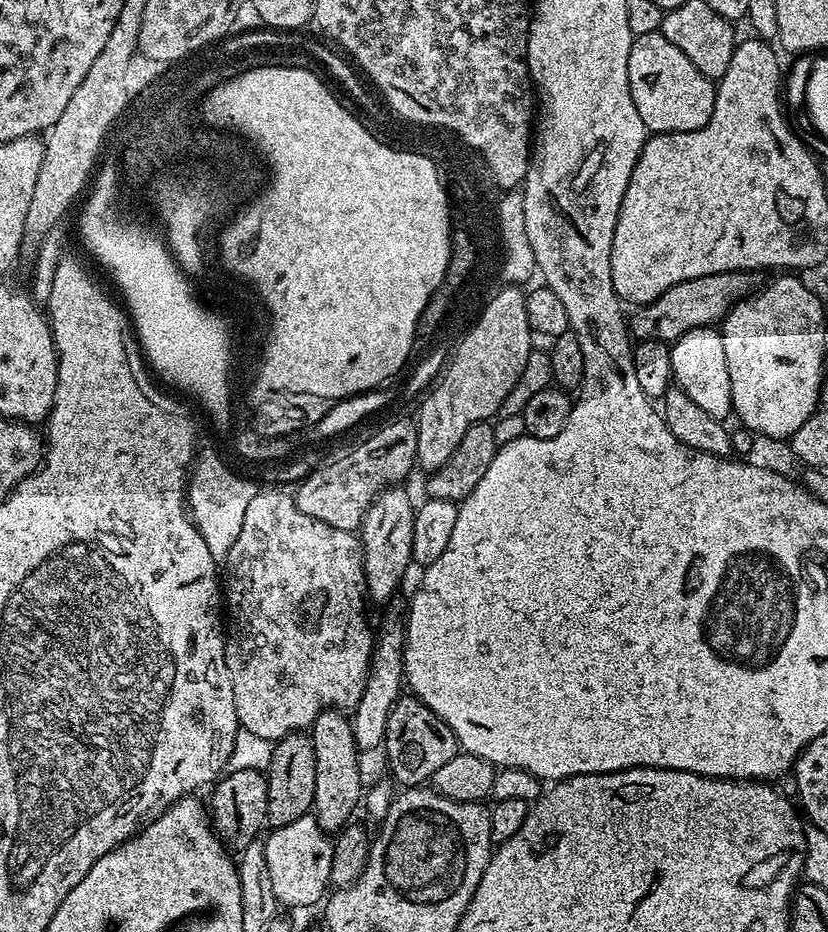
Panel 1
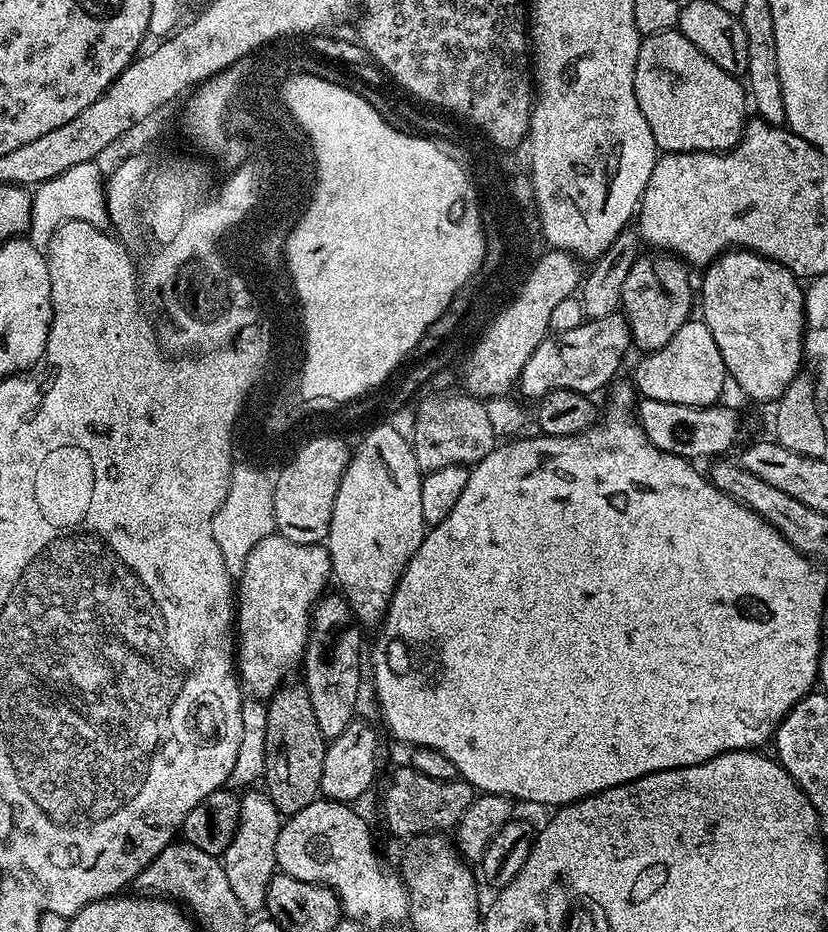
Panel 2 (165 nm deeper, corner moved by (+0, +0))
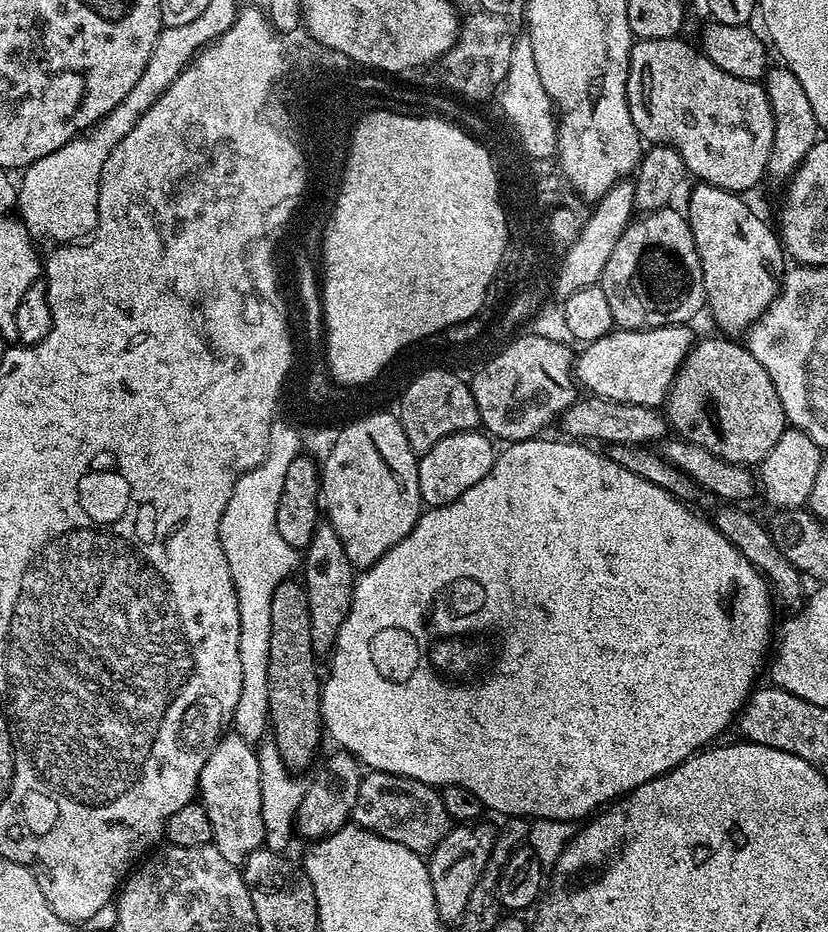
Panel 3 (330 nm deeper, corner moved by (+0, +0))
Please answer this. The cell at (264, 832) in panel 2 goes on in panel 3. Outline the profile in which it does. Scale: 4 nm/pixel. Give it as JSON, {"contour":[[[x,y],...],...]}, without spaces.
{"contour":[[[225,734],[202,766],[199,803],[204,805],[206,818],[210,818],[211,845],[226,861],[240,866],[244,859],[264,844],[262,826],[262,786],[258,782],[256,748],[235,734]]]}

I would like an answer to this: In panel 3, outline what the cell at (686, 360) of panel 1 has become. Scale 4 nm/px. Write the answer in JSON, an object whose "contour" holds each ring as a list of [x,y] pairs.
{"contour":[[[671,324],[661,328],[637,328],[635,330],[613,330],[598,338],[593,344],[585,344],[574,360],[574,375],[581,385],[588,387],[593,396],[601,396],[614,402],[641,404],[647,408],[659,409],[667,401],[668,391],[686,358],[692,349],[694,335],[691,327]]]}

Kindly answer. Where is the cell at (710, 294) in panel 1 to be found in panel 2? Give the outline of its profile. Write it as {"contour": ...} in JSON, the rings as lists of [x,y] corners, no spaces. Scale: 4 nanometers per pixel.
{"contour":[[[615,314],[600,319],[585,319],[584,323],[566,330],[549,334],[530,354],[530,362],[522,366],[518,381],[518,392],[538,402],[554,390],[574,390],[585,394],[596,394],[599,388],[607,389],[608,380],[617,379],[616,371],[632,344],[632,332],[623,315]]]}

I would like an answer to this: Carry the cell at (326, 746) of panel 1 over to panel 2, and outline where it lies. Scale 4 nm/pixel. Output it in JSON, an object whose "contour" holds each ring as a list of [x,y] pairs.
{"contour":[[[325,594],[316,602],[312,610],[312,626],[308,629],[308,644],[304,648],[302,661],[302,683],[310,698],[310,706],[314,706],[314,719],[318,722],[318,730],[322,730],[325,741],[338,738],[350,722],[357,719],[356,704],[359,702],[358,686],[362,682],[360,676],[360,632],[361,625],[356,623],[350,606],[339,594]]]}

